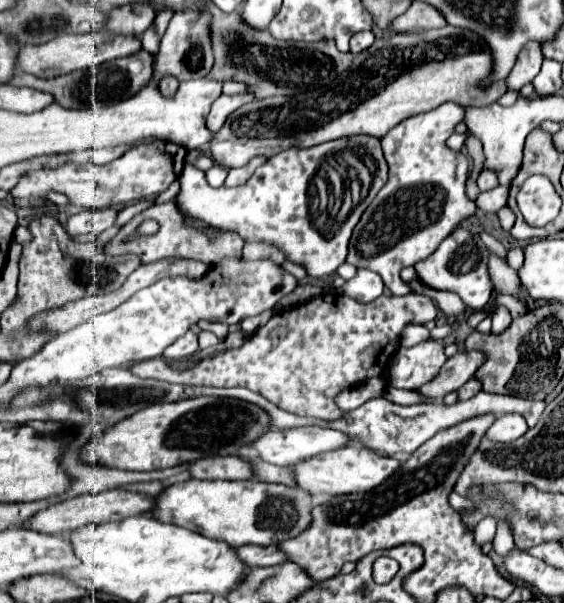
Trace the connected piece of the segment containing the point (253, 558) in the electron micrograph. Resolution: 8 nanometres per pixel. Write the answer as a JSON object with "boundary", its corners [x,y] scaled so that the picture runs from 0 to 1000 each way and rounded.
{"boundary":[[[433,904],[422,910],[422,924],[436,930],[443,940],[475,940],[475,937],[496,937],[514,930],[504,917],[496,917],[493,907],[457,907],[457,904]]]}

